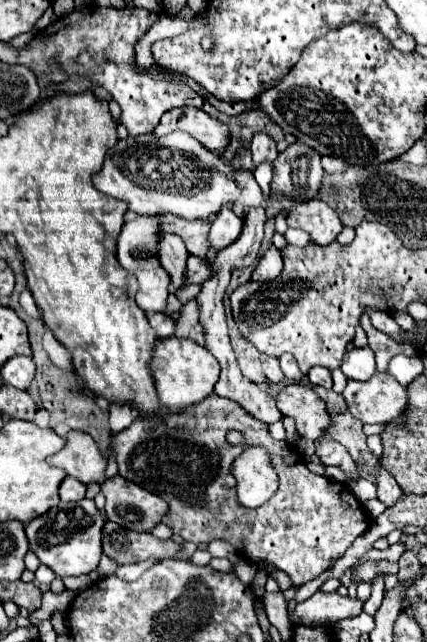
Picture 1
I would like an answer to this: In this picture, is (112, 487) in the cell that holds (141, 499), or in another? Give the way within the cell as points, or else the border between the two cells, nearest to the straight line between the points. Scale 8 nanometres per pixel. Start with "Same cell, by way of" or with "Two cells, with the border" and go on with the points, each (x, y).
Same cell, by way of (127, 499)

